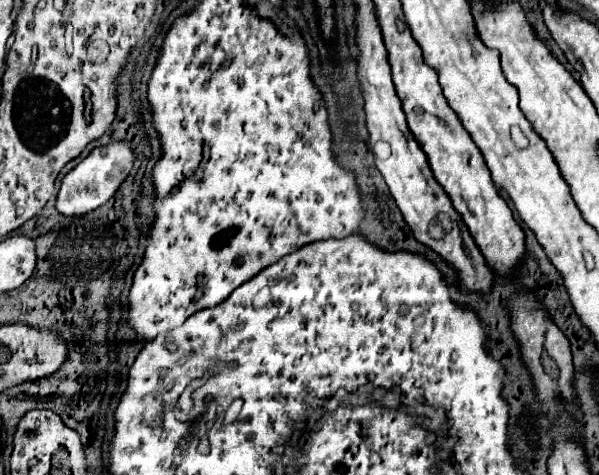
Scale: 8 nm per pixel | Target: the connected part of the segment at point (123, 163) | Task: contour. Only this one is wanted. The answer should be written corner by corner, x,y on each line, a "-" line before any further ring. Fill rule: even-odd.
110,143
106,147
92,149
86,159
82,159
72,171
64,175
56,197
58,213
66,217
80,217
106,203
130,173
132,161
134,161
134,151
128,143

